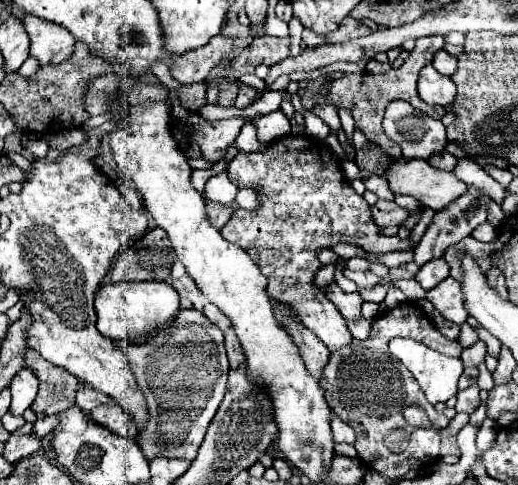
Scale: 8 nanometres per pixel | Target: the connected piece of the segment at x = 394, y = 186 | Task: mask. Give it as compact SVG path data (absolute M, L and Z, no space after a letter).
M394 160L390 164L390 168L386 170L386 178L390 182L390 190L396 194L408 194L412 198L416 198L422 206L428 206L432 210L440 210L446 208L448 204L452 204L452 200L460 198L464 192L468 192L468 184L464 184L462 180L458 180L454 176L454 172L444 172L440 168L430 166L426 160Z

